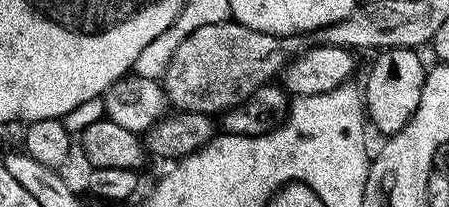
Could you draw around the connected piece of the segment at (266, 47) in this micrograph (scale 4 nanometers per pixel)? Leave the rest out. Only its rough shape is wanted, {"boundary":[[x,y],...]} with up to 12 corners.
{"boundary":[[204,25],[164,76],[175,112],[221,116],[271,86],[302,37]]}

